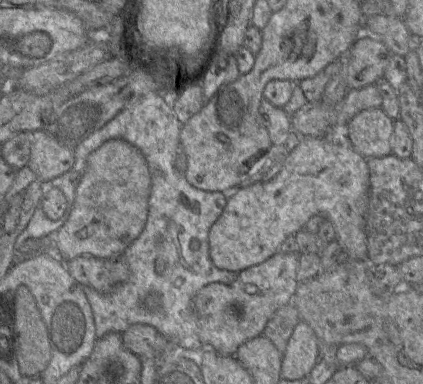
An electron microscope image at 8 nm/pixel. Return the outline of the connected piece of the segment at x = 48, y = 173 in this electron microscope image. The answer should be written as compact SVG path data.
M43 129L31 133L27 166L44 184L69 171L74 160L74 149L61 145Z

